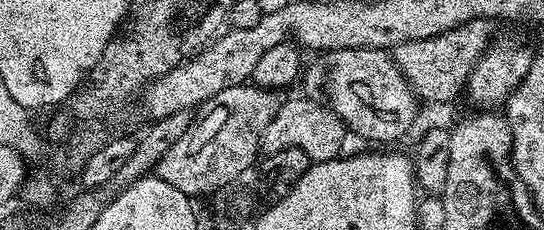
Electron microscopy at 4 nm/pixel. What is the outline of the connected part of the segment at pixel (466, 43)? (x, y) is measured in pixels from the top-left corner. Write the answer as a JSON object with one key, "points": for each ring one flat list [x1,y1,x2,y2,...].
{"points":[[476,17,474,21,463,23,451,31,443,31,427,39,408,41,392,50,393,62,422,102,449,101,460,89,462,92,468,86,475,63,491,44,493,25,492,20]]}

